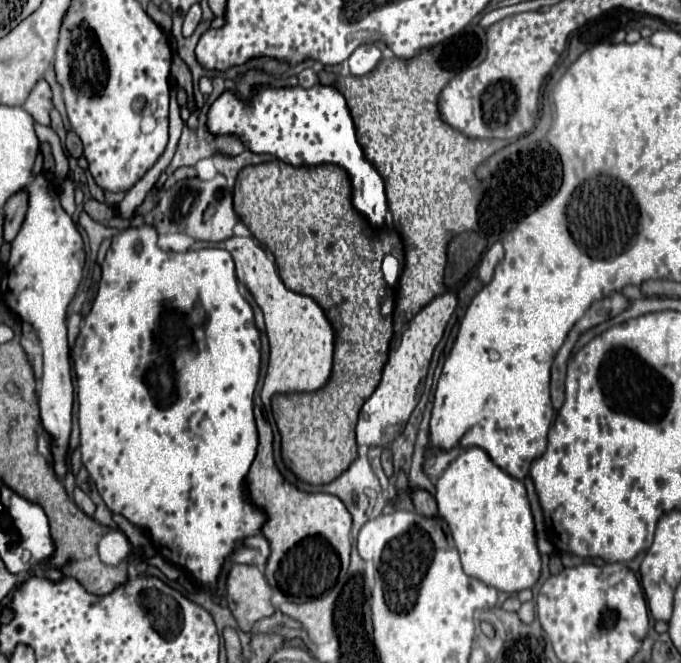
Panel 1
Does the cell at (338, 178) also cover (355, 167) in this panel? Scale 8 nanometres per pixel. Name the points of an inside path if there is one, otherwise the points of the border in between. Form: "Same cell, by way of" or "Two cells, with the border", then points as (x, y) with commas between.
Two cells, with the border (286, 163), (294, 167), (316, 166), (323, 165), (324, 163), (331, 163), (342, 167), (350, 178), (352, 205), (368, 224)

